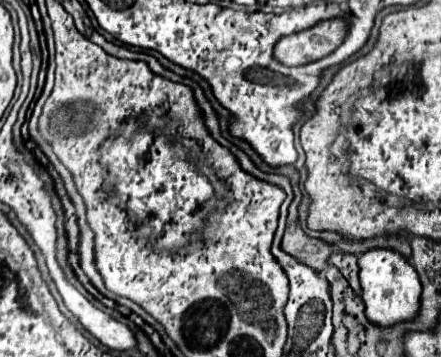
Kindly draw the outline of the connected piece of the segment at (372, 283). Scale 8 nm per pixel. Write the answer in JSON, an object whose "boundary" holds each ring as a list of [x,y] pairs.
{"boundary":[[[374,249],[364,253],[358,259],[360,265],[360,285],[362,285],[362,301],[364,301],[364,315],[372,325],[378,327],[392,327],[394,323],[414,321],[420,311],[420,293],[422,285],[418,279],[416,269],[398,253],[388,249]]]}

